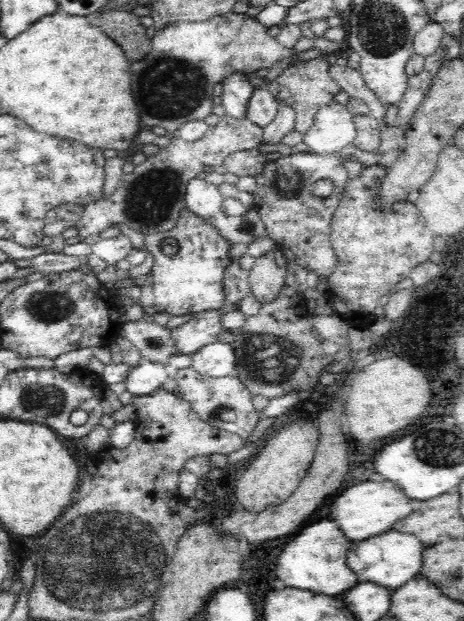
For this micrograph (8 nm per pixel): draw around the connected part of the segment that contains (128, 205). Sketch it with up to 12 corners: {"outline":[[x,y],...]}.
{"outline":[[224,115],[202,138],[170,143],[116,190],[84,206],[84,241],[123,222],[170,230],[188,182],[229,154],[258,149],[263,128]]}

